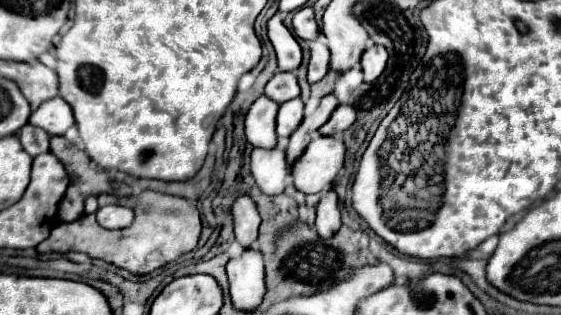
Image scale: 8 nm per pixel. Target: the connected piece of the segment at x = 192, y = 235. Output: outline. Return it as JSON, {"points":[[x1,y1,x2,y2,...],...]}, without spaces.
{"points":[[143,190,137,196,119,198,113,194,101,194,99,206,105,204,123,204,135,210,135,220,131,226,121,230,107,230,101,228,95,220,95,214,85,214,71,224,57,224,51,230,51,236,37,246,37,252,85,252,91,258,99,258,103,262,115,264,117,268,129,270,131,274,149,274,169,262,175,262,179,256,195,250,199,234,201,234,201,220,199,210,193,202,179,196,169,196,155,190]]}

